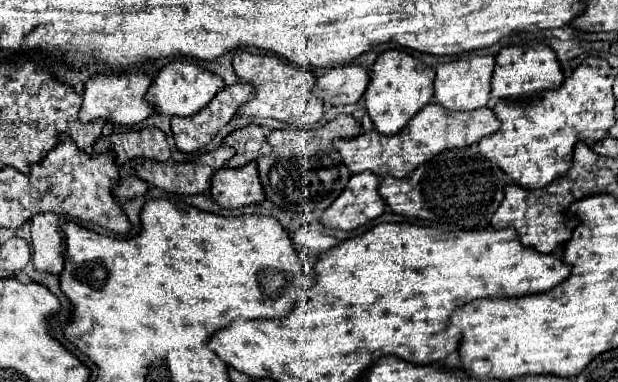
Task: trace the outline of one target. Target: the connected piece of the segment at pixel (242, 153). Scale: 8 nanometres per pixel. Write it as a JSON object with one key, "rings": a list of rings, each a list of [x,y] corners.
{"rings":[[[248,124],[240,130],[230,132],[224,138],[224,142],[236,150],[236,154],[226,162],[226,166],[228,168],[238,168],[238,166],[244,166],[244,164],[248,164],[248,162],[252,162],[252,160],[256,160],[258,156],[264,154],[266,136],[260,126]]]}

